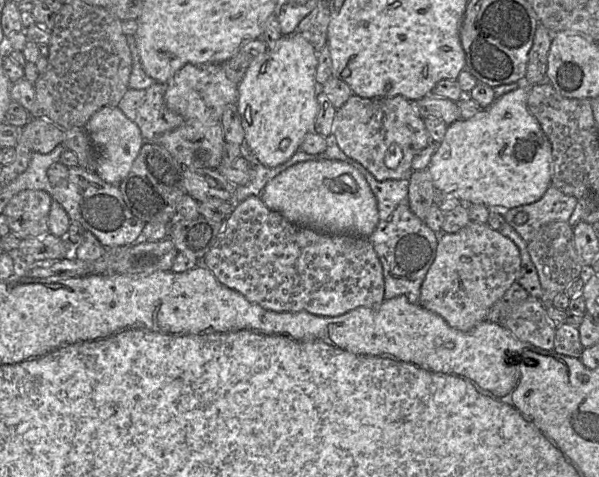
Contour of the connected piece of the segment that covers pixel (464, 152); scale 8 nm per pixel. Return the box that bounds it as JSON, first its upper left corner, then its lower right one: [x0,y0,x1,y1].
[427,84,552,210]

